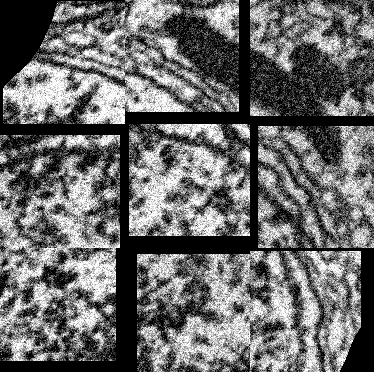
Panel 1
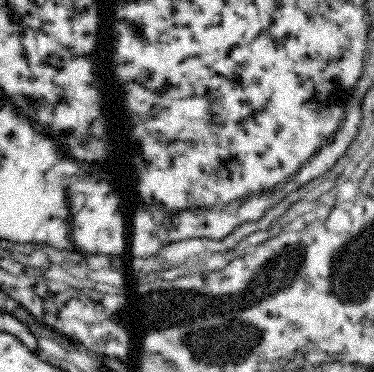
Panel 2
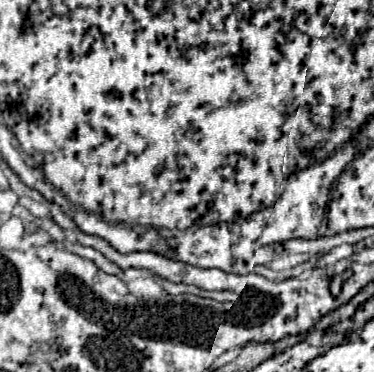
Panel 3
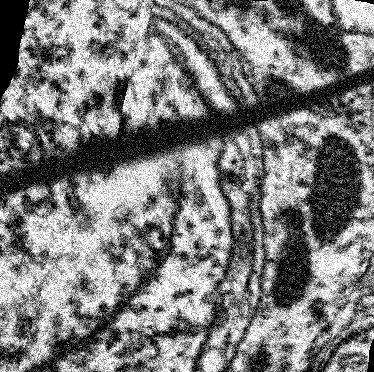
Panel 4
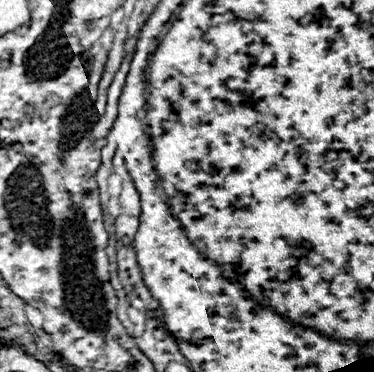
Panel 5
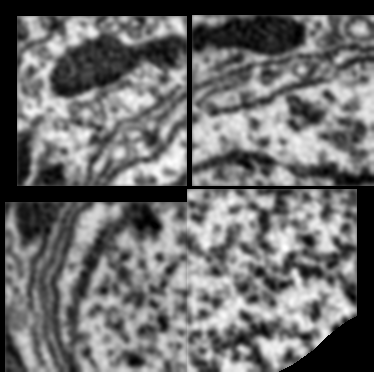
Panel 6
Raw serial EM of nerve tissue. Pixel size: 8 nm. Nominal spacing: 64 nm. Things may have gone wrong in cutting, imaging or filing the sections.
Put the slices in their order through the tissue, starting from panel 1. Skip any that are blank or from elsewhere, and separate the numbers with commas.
1, 3, 2, 5, 4, 6

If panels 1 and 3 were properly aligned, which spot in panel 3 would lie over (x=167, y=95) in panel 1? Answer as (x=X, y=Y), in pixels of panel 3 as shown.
(x=223, y=267)

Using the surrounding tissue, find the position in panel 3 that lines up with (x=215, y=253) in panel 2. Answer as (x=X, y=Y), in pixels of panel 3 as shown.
(x=129, y=267)

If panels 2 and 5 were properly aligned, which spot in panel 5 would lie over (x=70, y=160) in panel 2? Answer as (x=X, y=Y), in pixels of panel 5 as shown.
(x=253, y=307)

